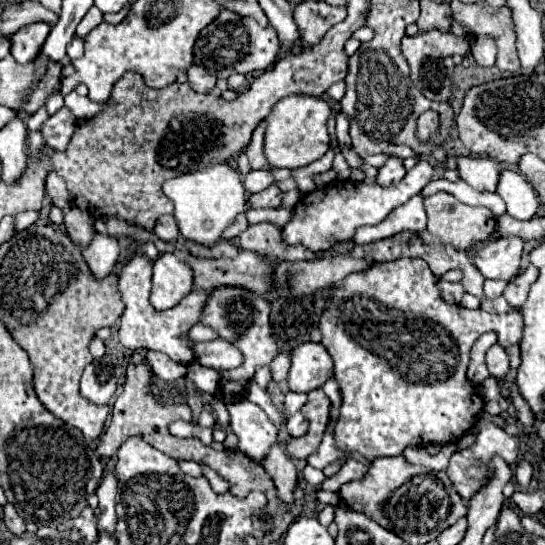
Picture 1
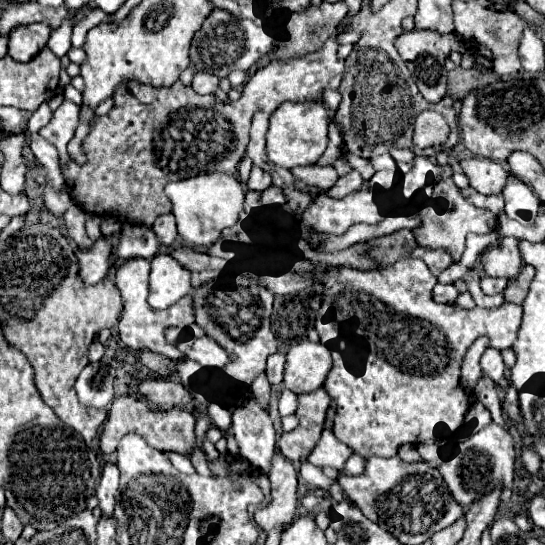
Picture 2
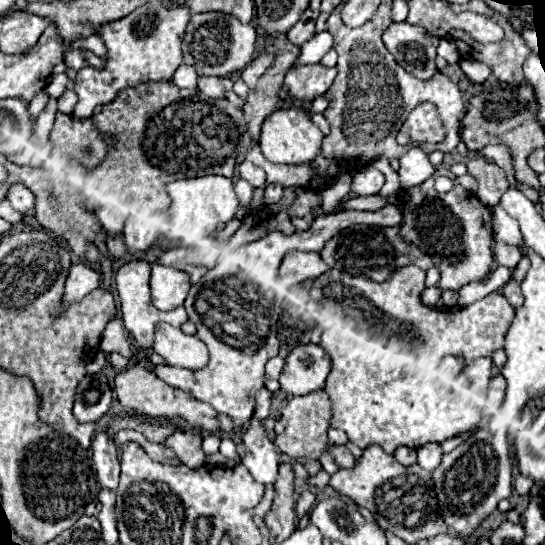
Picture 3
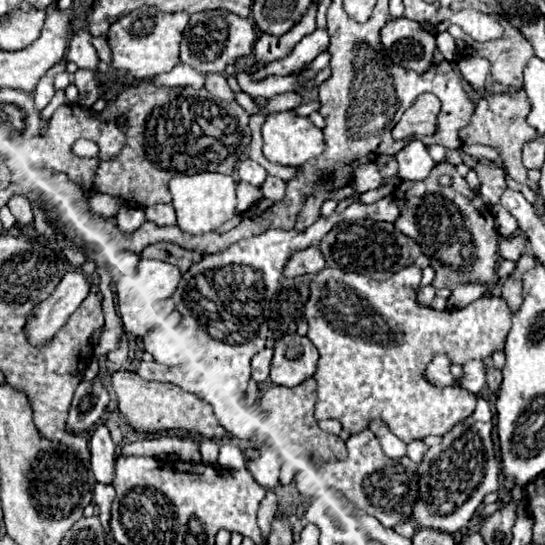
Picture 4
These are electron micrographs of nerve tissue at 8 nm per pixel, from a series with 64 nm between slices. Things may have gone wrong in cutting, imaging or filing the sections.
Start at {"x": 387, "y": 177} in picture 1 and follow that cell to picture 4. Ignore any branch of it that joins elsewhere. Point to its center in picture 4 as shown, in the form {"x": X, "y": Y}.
{"x": 366, "y": 177}

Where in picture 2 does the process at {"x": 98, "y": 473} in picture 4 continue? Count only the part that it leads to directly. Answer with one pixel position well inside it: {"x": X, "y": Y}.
{"x": 110, "y": 473}

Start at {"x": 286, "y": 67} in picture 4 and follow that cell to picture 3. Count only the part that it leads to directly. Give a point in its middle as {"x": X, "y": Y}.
{"x": 311, "y": 53}

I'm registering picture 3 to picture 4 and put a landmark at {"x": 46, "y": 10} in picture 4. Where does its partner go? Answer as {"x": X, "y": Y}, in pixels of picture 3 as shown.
{"x": 46, "y": 13}

